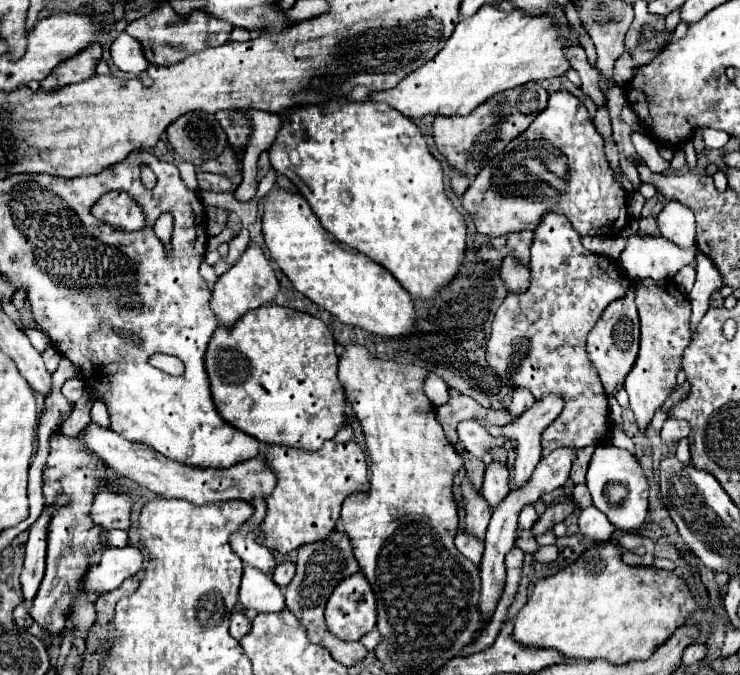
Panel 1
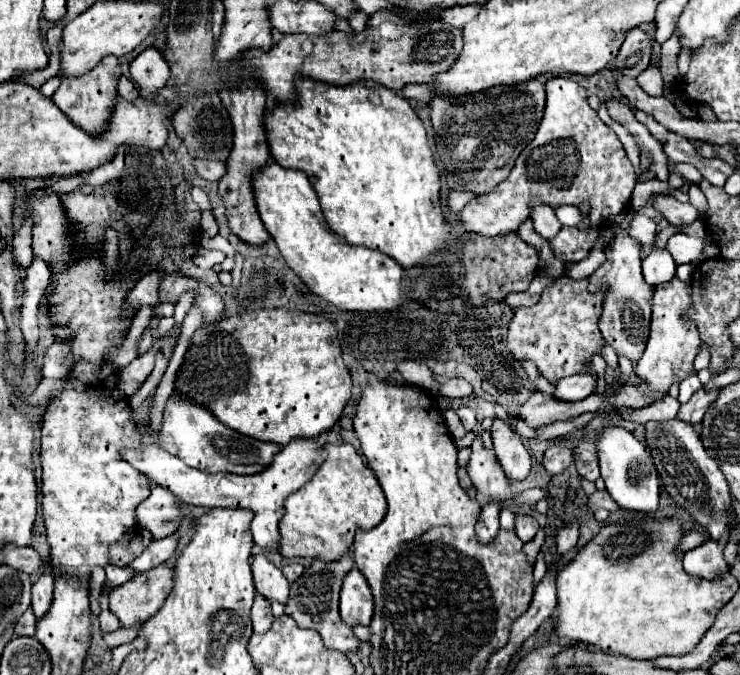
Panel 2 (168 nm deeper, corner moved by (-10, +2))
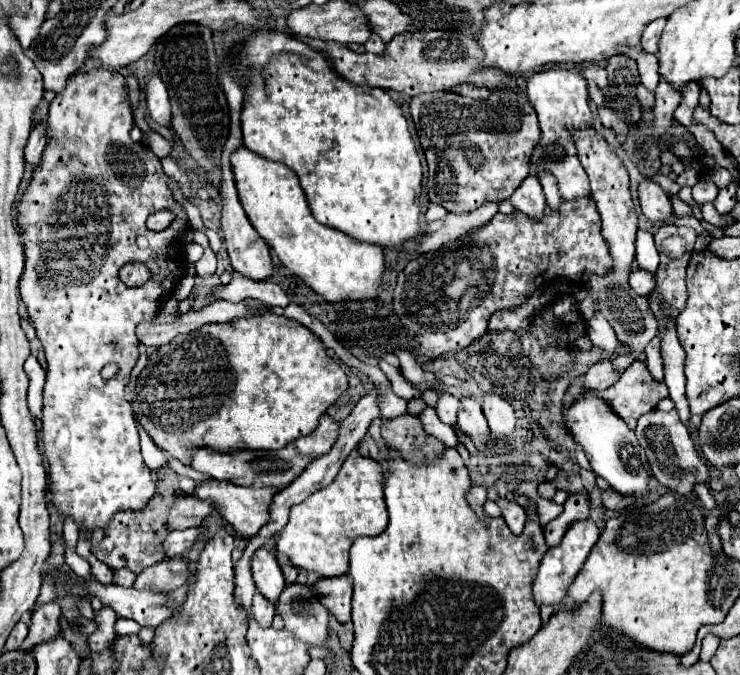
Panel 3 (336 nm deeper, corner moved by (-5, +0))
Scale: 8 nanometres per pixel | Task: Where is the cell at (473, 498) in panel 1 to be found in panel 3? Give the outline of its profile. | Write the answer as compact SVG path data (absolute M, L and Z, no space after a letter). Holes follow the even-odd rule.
M461 399L461 411L459 411L459 429L467 433L475 443L483 443L479 449L483 451L489 443L489 427L483 417L483 409L475 399Z

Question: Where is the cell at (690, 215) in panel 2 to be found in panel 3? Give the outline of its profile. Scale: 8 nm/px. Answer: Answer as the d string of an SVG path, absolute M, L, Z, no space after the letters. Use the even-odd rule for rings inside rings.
M643 179L639 183L639 201L643 215L651 221L667 221L673 215L673 205L669 201L669 195L649 179Z

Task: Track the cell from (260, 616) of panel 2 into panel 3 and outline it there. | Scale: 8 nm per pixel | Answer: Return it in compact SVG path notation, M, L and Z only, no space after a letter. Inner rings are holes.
M255 593L251 603L251 617L257 621L257 625L261 625L263 629L271 627L273 615L275 615L275 605L265 597L261 597L261 593Z

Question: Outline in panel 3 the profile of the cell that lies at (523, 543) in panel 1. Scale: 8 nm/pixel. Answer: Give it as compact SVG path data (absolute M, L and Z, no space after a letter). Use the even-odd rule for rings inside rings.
M499 499L497 501L501 511L503 511L503 519L507 523L507 527L515 533L515 535L521 535L523 529L525 529L525 523L527 523L527 515L525 515L525 509L521 505L517 505L515 501L509 501L509 499Z

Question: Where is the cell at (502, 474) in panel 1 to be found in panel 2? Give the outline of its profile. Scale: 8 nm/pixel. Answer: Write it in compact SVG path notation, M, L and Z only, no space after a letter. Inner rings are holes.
M494 419L492 423L492 441L494 441L494 451L500 461L500 465L506 471L508 479L526 479L532 467L530 453L520 441L520 435L514 433L512 425L504 423L502 419Z

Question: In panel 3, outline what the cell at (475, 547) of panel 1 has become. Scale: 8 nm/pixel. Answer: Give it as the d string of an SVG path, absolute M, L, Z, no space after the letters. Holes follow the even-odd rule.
M471 487L469 495L467 495L467 501L469 501L471 509L477 511L477 515L485 521L485 519L487 519L487 515L483 513L483 505L485 505L485 501L487 501L487 491L485 491L485 487Z

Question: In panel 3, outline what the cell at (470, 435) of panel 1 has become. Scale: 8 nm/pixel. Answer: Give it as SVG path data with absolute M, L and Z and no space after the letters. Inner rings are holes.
M439 393L439 401L437 401L435 411L437 411L437 415L439 415L439 419L441 419L443 423L455 427L459 405L461 405L461 401L459 401L457 397L453 397L451 393Z

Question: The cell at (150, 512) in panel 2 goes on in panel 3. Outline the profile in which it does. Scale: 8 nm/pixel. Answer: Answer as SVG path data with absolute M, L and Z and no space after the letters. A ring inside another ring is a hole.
M175 497L173 505L169 509L167 517L167 529L187 529L187 527L199 527L203 517L213 513L215 509L211 507L209 501L193 499L193 497Z

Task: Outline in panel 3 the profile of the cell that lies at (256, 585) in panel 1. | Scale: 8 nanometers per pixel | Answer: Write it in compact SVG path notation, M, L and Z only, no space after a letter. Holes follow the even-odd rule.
M267 547L257 549L251 559L251 573L253 573L253 581L259 593L267 597L271 603L275 603L281 591L285 589L285 579L277 565L275 553Z

